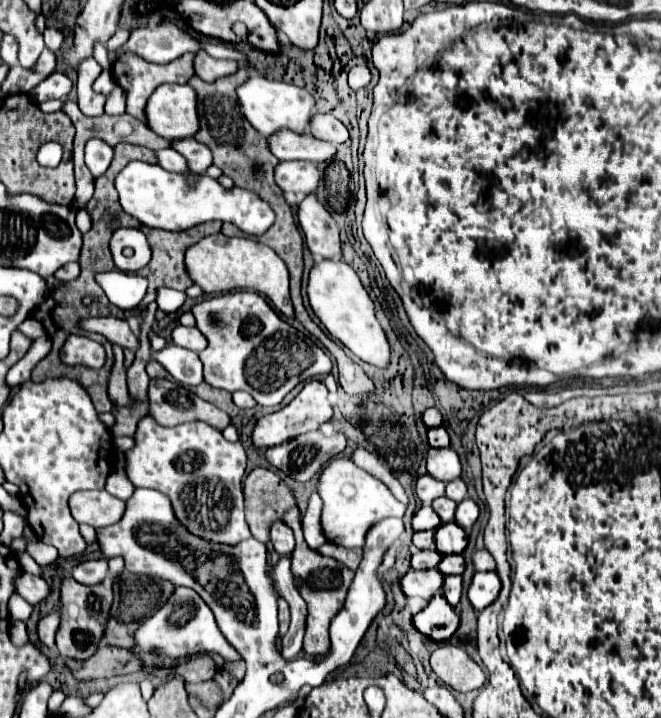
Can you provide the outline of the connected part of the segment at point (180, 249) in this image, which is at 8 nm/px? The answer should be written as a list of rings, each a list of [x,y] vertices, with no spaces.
[[[213,221],[213,225],[197,225],[193,229],[179,231],[179,233],[171,233],[171,231],[163,231],[163,229],[147,229],[145,227],[143,233],[149,239],[153,257],[151,257],[149,265],[137,273],[137,275],[145,277],[149,281],[149,289],[147,289],[147,295],[145,295],[143,303],[141,303],[141,307],[145,307],[151,301],[155,301],[157,299],[157,289],[161,289],[161,287],[171,287],[171,289],[177,289],[177,291],[189,289],[193,285],[193,279],[189,279],[189,273],[185,271],[185,251],[193,243],[199,243],[203,237],[207,237],[211,233],[217,233],[217,231],[221,231],[221,223],[219,221]]]

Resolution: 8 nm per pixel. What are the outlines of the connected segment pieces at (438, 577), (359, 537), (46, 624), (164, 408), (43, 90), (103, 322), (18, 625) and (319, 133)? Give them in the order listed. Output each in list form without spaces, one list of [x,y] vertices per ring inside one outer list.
[[[427,569],[427,571],[409,571],[403,579],[401,579],[401,589],[407,597],[421,597],[425,601],[429,601],[443,583],[443,575],[437,569]]]
[[[349,457],[329,461],[329,465],[321,471],[317,493],[323,499],[323,531],[331,543],[343,547],[363,547],[365,535],[373,523],[379,523],[385,517],[403,517],[407,511],[407,507],[391,495],[385,483],[357,467]]]
[[[49,613],[47,617],[43,617],[37,625],[37,633],[39,633],[39,639],[43,645],[47,645],[49,649],[55,647],[55,633],[57,633],[57,627],[61,623],[61,617],[59,613]]]
[[[151,379],[147,389],[147,403],[147,415],[151,415],[163,427],[199,419],[223,431],[231,423],[225,411],[203,401],[191,389],[167,379]]]
[[[55,71],[53,75],[49,75],[45,81],[41,81],[33,91],[31,97],[35,101],[47,101],[47,99],[67,99],[67,95],[71,93],[71,79],[59,71]]]
[[[87,317],[79,321],[79,329],[85,333],[99,333],[111,345],[119,345],[129,351],[137,351],[139,339],[131,333],[125,319],[119,317]]]
[[[11,619],[10,633],[14,645],[20,647],[27,643],[28,634],[25,622]]]
[[[313,115],[311,133],[317,139],[329,141],[333,145],[341,145],[341,143],[345,143],[349,139],[347,127],[339,119],[335,119],[333,115]]]

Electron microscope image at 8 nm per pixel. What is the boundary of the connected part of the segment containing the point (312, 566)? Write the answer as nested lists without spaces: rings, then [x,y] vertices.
[[[291,509],[285,513],[285,523],[293,529],[295,533],[295,551],[291,555],[291,569],[299,581],[299,591],[305,597],[309,605],[309,615],[307,615],[307,629],[305,629],[305,641],[303,641],[303,651],[309,655],[327,655],[331,649],[329,641],[329,625],[331,619],[341,611],[341,603],[345,603],[345,595],[349,589],[349,583],[353,581],[353,571],[339,561],[321,555],[319,551],[311,549],[301,533],[301,513],[299,509]]]

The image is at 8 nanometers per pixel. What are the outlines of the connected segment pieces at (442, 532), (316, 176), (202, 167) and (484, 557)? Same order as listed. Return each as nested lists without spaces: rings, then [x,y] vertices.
[[[443,523],[435,531],[435,545],[441,555],[451,553],[463,553],[467,547],[467,535],[463,527],[457,527],[457,523]]]
[[[283,161],[275,167],[275,181],[283,191],[313,195],[319,187],[321,173],[309,161]]]
[[[191,137],[191,139],[173,141],[171,145],[173,145],[173,149],[175,149],[177,153],[181,153],[181,155],[187,159],[189,167],[191,167],[195,173],[201,173],[201,175],[203,175],[203,173],[213,165],[213,155],[211,155],[209,147],[197,143],[197,139],[193,139],[193,137]]]
[[[485,549],[475,551],[473,563],[475,563],[475,569],[477,569],[477,571],[493,571],[493,569],[495,569],[495,559],[493,559],[493,555],[489,555],[489,551],[485,551]]]

